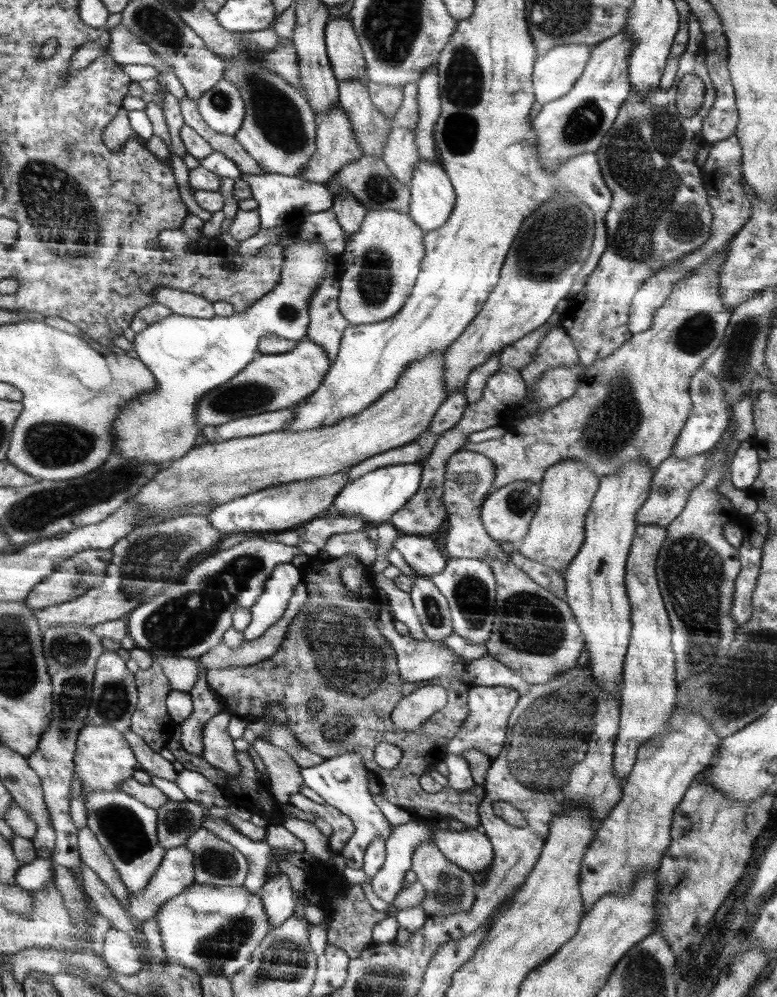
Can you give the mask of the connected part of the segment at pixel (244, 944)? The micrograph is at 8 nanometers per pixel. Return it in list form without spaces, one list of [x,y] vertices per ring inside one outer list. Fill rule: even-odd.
[[[194,882],[186,890],[164,902],[155,916],[160,927],[166,962],[182,963],[200,976],[210,974],[230,978],[250,962],[252,953],[269,931],[269,919],[262,905],[262,899],[257,893],[252,893],[243,886],[218,887]]]

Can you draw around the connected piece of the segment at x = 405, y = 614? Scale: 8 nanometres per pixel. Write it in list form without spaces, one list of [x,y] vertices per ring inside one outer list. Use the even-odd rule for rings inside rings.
[[[382,573],[373,574],[373,579],[375,587],[386,592],[389,610],[394,621],[403,622],[414,639],[426,639],[409,593],[400,590],[392,580],[382,576]]]

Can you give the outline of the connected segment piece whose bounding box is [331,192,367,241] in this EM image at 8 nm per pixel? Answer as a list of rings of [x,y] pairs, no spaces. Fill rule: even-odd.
[[[340,192],[333,198],[331,210],[335,213],[336,222],[342,228],[342,232],[345,233],[346,241],[351,237],[351,234],[360,230],[367,214],[364,205],[361,205],[356,198],[352,198],[352,194],[348,194],[348,192]]]

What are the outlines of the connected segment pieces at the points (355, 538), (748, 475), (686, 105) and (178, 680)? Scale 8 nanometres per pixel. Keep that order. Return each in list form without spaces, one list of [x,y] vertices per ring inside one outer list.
[[[367,529],[333,534],[323,546],[329,557],[341,557],[352,553],[360,562],[372,566],[377,557],[377,543],[369,537]]]
[[[751,440],[740,443],[730,462],[730,480],[734,488],[748,490],[760,470],[759,456]]]
[[[694,74],[682,77],[678,84],[675,105],[684,118],[692,118],[700,110],[705,95],[703,80]]]
[[[166,655],[158,656],[156,660],[162,666],[162,671],[173,690],[189,693],[195,688],[195,683],[199,681],[200,676],[199,660]]]

